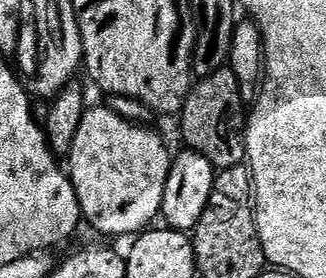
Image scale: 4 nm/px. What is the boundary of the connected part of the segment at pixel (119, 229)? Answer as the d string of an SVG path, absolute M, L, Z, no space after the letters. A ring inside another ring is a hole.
M108 108L86 109L83 124L75 135L73 146L67 155L67 173L73 179L73 187L81 205L86 223L90 222L101 234L130 234L136 236L150 225L149 222L161 213L163 188L167 188L167 176L171 165L171 153L165 142L149 130L148 125L129 122L123 116Z

